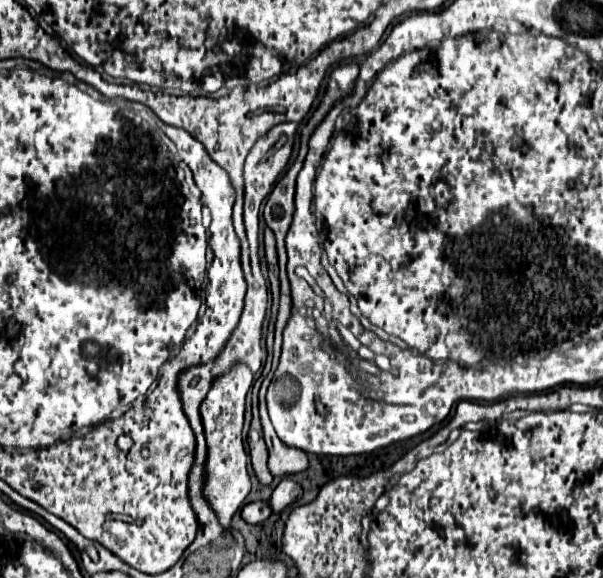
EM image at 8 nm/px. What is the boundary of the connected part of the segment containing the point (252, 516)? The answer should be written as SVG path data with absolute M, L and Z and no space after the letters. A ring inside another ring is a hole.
M250 502L242 508L242 518L248 522L248 524L262 524L268 516L272 514L270 510L270 504L268 502Z

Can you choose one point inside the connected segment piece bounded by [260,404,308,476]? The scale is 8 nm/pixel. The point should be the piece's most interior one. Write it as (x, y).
(284, 460)

